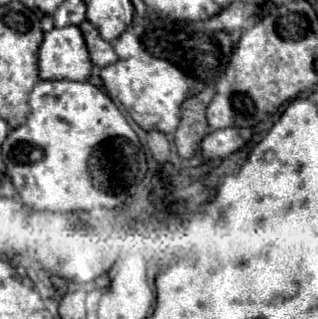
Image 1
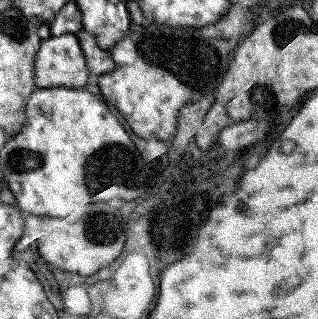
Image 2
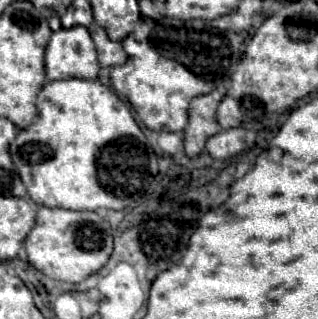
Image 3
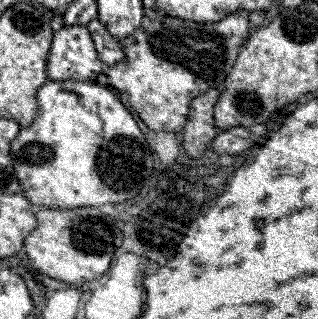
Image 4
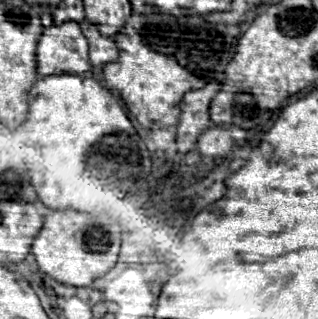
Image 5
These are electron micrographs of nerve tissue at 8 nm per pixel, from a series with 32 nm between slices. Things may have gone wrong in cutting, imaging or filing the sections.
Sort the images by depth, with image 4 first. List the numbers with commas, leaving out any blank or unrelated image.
4, 1, 2, 3, 5

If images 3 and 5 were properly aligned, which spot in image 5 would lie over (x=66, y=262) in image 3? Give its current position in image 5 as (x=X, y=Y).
(x=74, y=266)

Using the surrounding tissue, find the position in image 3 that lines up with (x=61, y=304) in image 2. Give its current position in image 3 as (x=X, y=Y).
(x=50, y=312)

